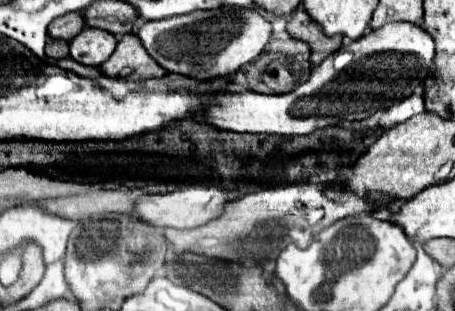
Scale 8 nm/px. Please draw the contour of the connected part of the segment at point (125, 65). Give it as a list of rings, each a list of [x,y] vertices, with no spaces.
[[[129,33],[125,37],[119,37],[115,53],[101,65],[101,69],[107,75],[121,75],[121,77],[161,77],[165,69],[159,69],[157,61],[145,53],[145,47],[141,45],[139,37]]]

